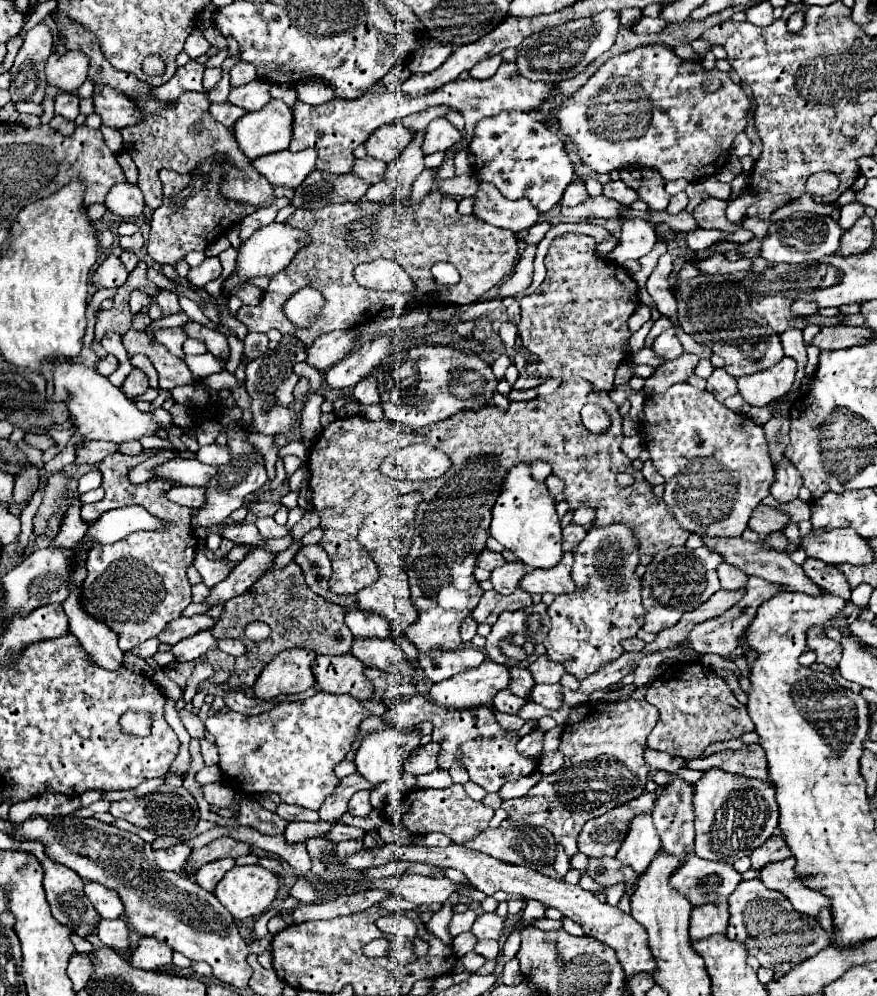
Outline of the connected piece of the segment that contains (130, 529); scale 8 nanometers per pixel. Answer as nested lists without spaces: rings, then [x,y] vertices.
[[[132,505],[132,507],[120,507],[106,511],[94,525],[88,529],[88,541],[90,547],[100,543],[116,543],[118,539],[124,539],[126,535],[140,531],[140,529],[160,529],[162,525],[156,517],[152,517],[144,507]]]

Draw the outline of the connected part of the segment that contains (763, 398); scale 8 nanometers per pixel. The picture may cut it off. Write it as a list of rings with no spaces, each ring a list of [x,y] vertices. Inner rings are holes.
[[[784,357],[778,365],[766,371],[740,377],[738,391],[748,405],[768,407],[772,401],[784,397],[790,391],[794,383],[794,373],[796,373],[796,361]]]

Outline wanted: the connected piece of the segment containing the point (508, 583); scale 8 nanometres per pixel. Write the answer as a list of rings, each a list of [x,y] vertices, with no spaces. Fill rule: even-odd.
[[[506,561],[504,565],[492,569],[490,581],[498,593],[510,595],[518,587],[518,583],[524,575],[526,575],[526,565],[522,565],[520,561],[512,561],[512,563]]]

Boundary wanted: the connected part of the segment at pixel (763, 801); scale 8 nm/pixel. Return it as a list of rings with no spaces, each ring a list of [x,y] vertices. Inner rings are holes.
[[[710,767],[708,771],[704,771],[702,779],[696,783],[696,795],[694,795],[696,855],[708,861],[724,861],[724,863],[736,863],[740,857],[750,855],[768,837],[772,837],[774,829],[778,827],[778,803],[774,799],[774,793],[776,791],[772,783],[768,781],[726,773],[720,767]]]

